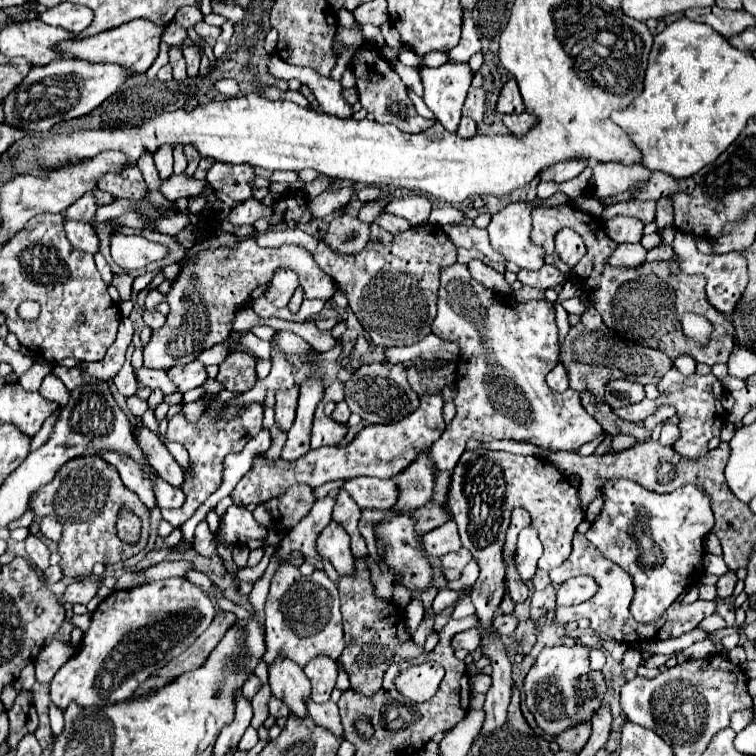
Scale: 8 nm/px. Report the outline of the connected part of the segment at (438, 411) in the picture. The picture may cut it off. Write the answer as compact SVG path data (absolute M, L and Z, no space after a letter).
M424 396L420 398L420 406L400 422L392 424L376 424L366 426L348 446L324 446L318 450L310 450L300 460L284 460L278 458L274 464L266 462L264 456L256 456L252 460L252 468L240 478L236 488L232 490L232 500L236 506L260 504L270 498L276 498L286 492L292 484L308 484L312 488L322 486L330 480L350 480L356 476L376 476L376 478L394 478L408 464L412 464L424 450L428 450L438 436L444 432L446 424L442 420L442 396Z

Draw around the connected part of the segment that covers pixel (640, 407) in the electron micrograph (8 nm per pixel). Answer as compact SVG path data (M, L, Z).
M672 368L662 382L658 384L658 388L664 392L658 400L648 400L644 398L638 404L626 406L626 408L614 408L614 414L618 418L624 418L628 422L634 420L644 420L648 414L652 414L660 404L672 404L678 412L680 418L680 440L674 444L674 450L678 454L682 454L684 458L700 458L708 452L708 440L714 436L720 436L720 430L724 426L724 408L722 408L722 398L724 398L724 388L720 384L720 380L714 374L708 376L700 376L700 374L692 374L690 378L684 378L676 368Z

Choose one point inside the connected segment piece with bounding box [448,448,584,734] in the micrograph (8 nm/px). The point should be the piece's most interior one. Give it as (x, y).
(486, 486)

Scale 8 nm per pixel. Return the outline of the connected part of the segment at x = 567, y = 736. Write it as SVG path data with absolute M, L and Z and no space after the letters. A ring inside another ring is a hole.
M590 722L588 724L576 724L576 728L568 728L568 732L560 732L560 736L556 736L556 742L562 750L580 752L590 738L590 730L592 730Z

